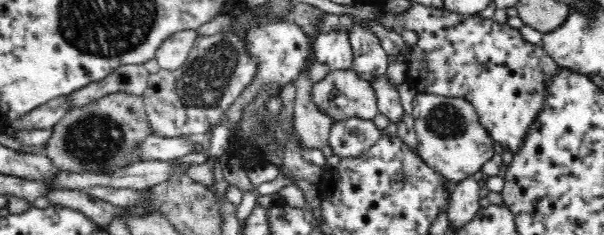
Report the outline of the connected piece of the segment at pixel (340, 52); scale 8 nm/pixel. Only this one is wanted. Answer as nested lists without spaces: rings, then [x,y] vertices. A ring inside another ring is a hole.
[[[335,31],[314,38],[312,54],[314,60],[328,65],[328,72],[348,70],[352,66],[352,45],[346,31]]]

